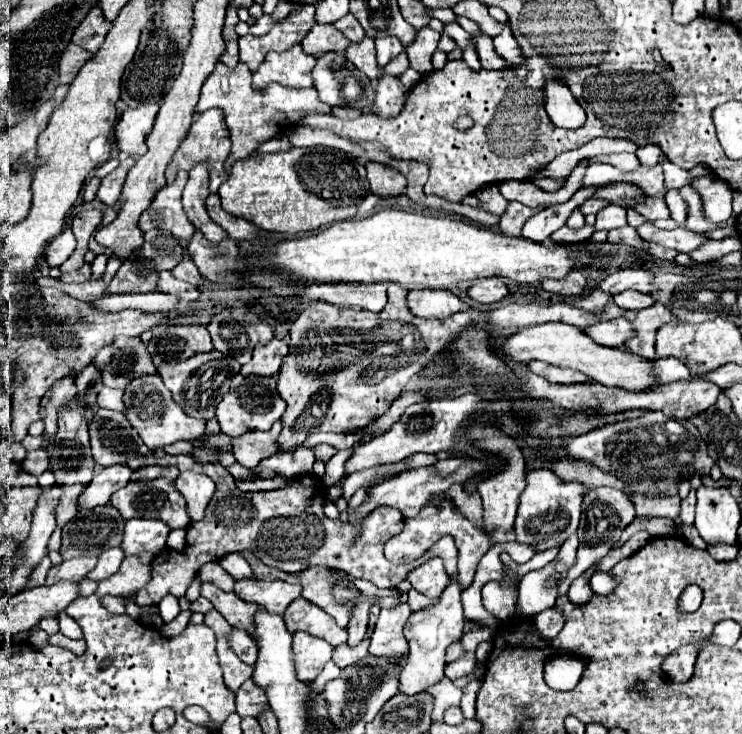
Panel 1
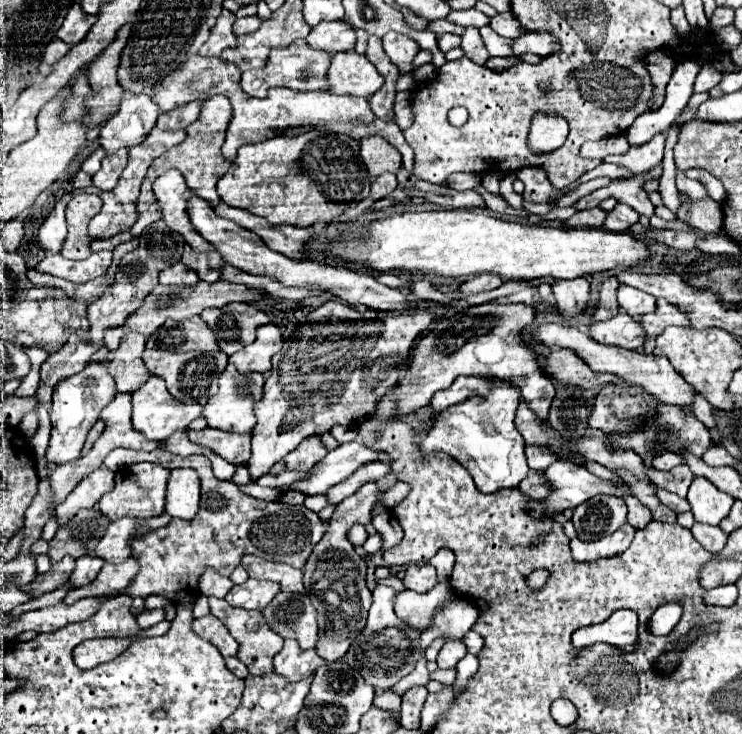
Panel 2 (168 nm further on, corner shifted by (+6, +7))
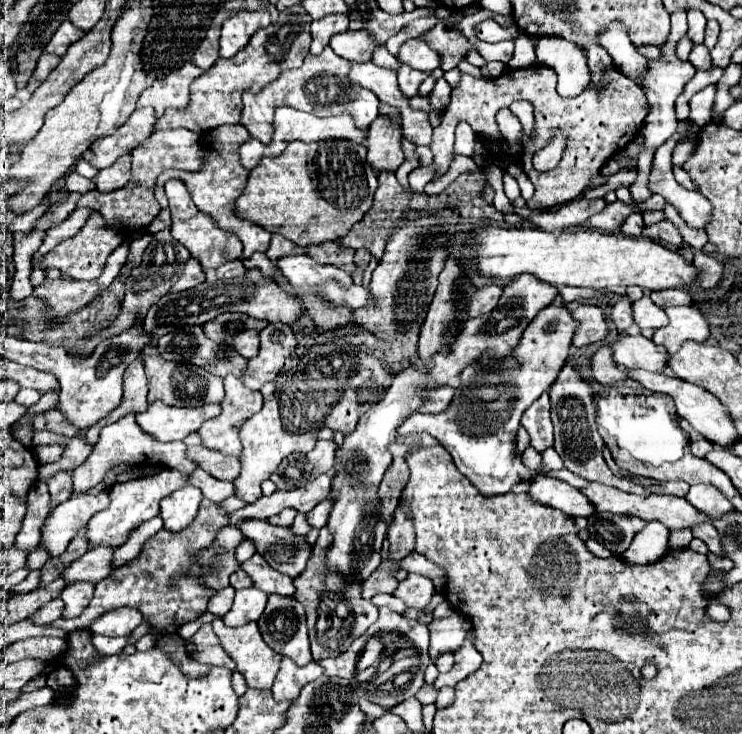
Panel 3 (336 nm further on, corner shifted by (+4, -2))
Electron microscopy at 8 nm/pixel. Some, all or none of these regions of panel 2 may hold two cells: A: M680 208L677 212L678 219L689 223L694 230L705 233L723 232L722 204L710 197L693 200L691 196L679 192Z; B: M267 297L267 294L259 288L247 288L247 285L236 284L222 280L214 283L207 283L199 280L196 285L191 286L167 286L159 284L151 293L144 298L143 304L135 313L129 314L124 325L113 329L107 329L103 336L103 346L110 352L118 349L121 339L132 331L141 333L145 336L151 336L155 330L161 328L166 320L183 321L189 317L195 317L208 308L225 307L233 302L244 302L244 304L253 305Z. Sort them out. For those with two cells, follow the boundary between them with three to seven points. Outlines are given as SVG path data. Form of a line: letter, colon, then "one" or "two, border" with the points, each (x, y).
A: one
B: one

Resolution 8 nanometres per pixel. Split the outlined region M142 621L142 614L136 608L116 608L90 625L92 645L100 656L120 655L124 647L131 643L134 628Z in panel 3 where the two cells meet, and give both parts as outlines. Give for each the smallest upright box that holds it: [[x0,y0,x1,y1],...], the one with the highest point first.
[[90,608,143,637],[92,635,131,656]]

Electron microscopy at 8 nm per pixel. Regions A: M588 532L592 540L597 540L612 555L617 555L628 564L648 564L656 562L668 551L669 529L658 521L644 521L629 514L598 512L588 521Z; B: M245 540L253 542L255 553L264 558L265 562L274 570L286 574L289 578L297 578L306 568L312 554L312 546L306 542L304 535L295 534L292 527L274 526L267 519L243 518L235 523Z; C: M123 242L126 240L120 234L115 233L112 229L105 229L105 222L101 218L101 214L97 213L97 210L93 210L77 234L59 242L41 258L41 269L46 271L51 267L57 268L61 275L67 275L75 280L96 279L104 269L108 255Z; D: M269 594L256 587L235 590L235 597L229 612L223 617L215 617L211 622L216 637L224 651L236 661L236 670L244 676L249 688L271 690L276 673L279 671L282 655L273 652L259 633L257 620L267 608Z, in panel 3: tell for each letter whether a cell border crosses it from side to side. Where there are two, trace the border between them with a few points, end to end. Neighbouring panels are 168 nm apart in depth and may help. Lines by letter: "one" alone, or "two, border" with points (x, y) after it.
A: two, border (646, 521), (631, 539), (628, 549), (618, 556)
B: one
C: one
D: two, border (223, 617), (223, 621), (230, 626), (242, 625), (250, 620), (256, 621)

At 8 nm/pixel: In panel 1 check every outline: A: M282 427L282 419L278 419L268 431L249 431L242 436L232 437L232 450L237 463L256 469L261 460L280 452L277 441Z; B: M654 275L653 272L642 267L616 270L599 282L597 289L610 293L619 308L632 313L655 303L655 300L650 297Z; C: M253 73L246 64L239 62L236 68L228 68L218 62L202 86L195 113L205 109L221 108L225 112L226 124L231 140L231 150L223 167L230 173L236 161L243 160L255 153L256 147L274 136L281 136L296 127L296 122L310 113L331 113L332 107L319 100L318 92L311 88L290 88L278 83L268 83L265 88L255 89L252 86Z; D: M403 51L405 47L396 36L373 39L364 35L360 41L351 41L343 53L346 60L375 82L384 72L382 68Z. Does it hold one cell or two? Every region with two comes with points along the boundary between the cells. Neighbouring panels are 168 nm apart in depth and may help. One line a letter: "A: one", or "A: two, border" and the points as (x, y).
A: one
B: two, border (649, 293), (627, 288), (619, 291), (612, 298)
C: one
D: two, border (375, 39), (376, 61), (381, 68)

